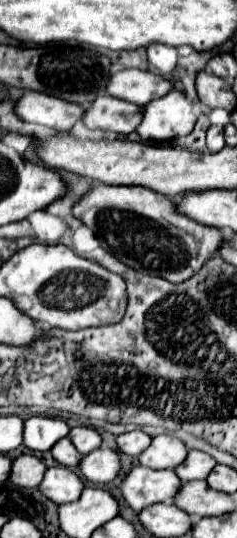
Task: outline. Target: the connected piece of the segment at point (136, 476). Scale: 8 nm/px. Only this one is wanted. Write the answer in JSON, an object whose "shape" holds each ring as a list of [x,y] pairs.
{"shape":[[[135,466],[123,480],[121,492],[127,504],[141,512],[153,504],[169,502],[175,498],[183,482],[173,470],[153,470],[145,466]]]}

